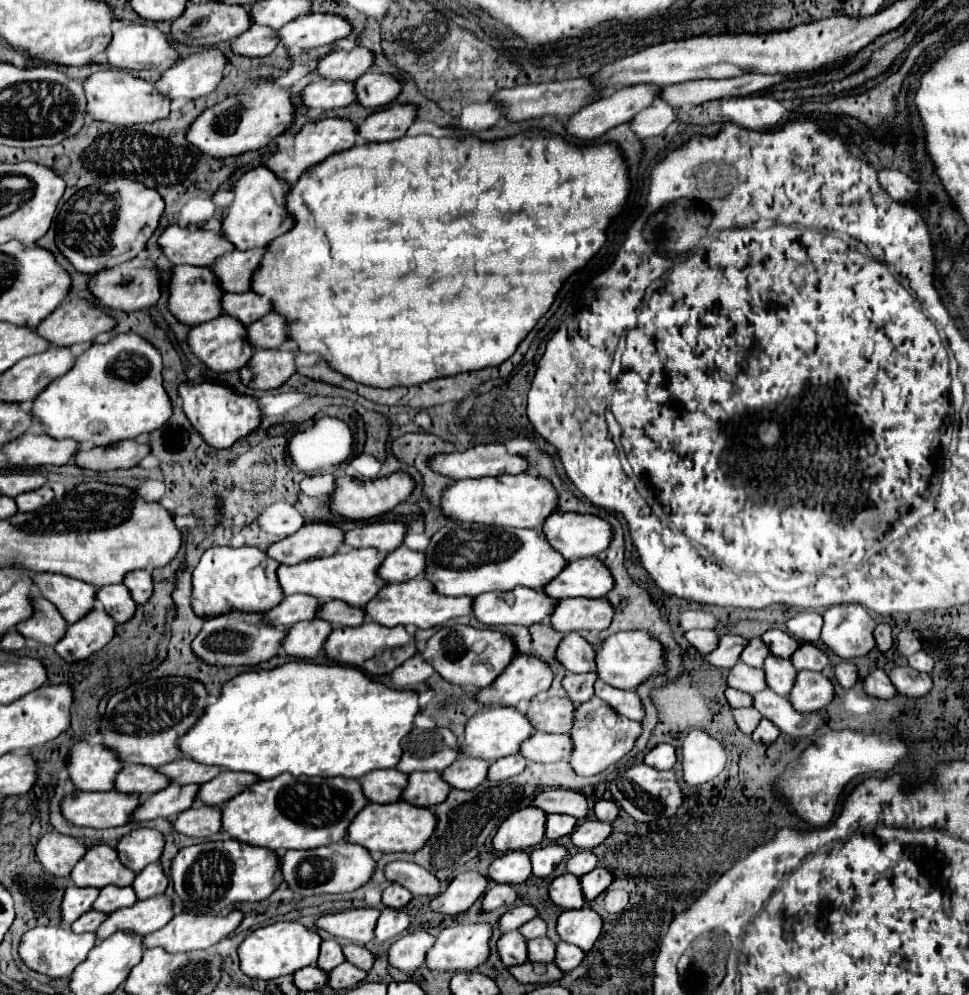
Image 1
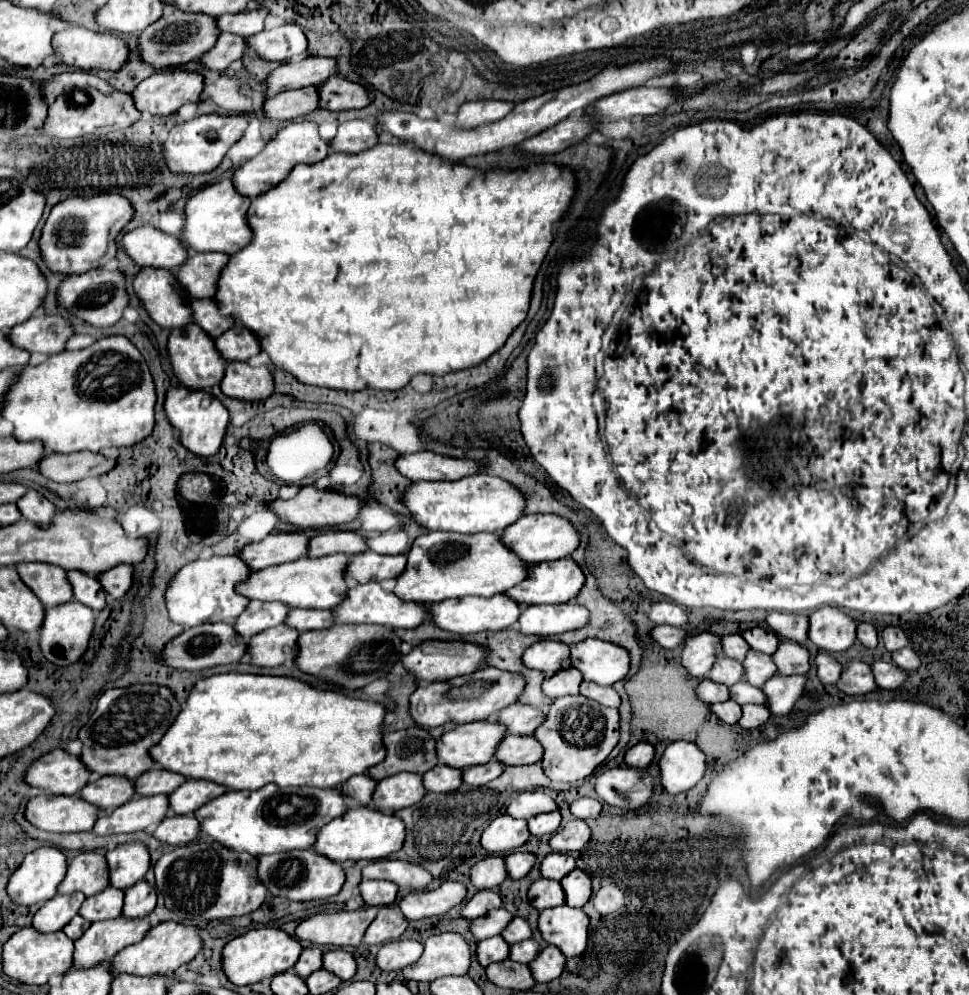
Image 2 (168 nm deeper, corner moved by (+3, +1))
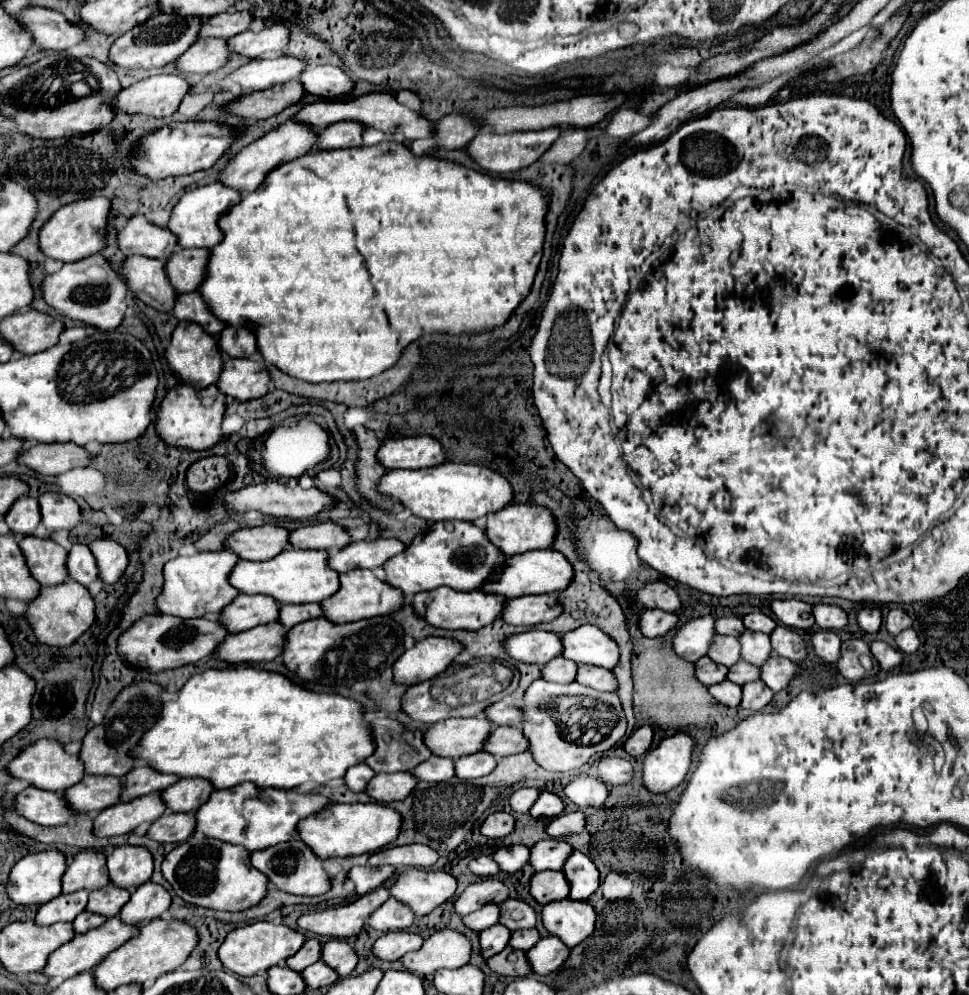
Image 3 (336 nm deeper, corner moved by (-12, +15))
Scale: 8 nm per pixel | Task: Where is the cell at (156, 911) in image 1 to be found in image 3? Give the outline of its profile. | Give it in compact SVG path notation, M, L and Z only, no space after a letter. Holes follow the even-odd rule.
M112 916L106 920L106 924L102 924L100 928L86 932L86 934L78 934L72 942L60 946L48 960L48 966L44 968L44 974L54 978L54 976L62 976L62 978L70 978L76 976L84 970L92 970L96 964L100 964L112 950L120 948L124 942L128 942L130 938L138 936L138 926L136 924L124 924L118 916Z

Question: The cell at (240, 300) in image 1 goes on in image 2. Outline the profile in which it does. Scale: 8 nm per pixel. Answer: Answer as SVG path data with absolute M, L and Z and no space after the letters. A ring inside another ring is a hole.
M189 300L189 306L193 310L193 324L201 326L211 338L219 338L233 326L233 318L223 314L213 300Z

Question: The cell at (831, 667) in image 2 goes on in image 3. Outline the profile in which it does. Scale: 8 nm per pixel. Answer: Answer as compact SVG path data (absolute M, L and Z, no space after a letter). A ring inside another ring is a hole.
M820 630L812 636L812 644L816 654L826 662L838 662L840 660L840 638L830 630Z

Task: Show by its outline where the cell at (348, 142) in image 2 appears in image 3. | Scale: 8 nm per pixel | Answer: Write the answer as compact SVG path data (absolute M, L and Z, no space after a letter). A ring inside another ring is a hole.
M348 120L348 122L336 122L330 124L320 132L320 140L316 144L316 150L332 150L332 148L350 148L350 146L360 146L362 144L362 134L366 126Z

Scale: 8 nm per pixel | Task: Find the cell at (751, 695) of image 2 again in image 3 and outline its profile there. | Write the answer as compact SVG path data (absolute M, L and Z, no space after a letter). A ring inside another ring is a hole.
M742 660L740 664L734 664L734 666L730 668L728 680L732 680L732 682L738 684L738 686L748 684L748 682L754 682L754 680L760 680L760 668Z

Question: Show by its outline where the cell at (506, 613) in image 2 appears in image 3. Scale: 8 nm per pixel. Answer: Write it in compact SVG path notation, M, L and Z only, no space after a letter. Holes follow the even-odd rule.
M436 588L432 592L420 592L412 598L412 606L418 616L428 620L428 624L436 628L446 628L446 630L480 630L492 620L500 618L504 612L504 604L508 598L500 594L490 594L490 592L480 592L480 590L470 590L470 592L458 592L452 588Z

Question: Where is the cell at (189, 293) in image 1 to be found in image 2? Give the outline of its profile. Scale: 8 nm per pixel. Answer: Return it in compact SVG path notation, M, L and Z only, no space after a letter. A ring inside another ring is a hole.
M141 268L133 278L133 288L141 306L161 328L171 330L193 322L187 298L169 270Z

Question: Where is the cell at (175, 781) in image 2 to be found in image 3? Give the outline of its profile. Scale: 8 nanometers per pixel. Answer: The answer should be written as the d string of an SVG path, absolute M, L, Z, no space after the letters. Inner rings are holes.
M136 764L126 780L124 780L124 788L122 788L122 802L138 798L138 796L146 796L152 792L162 792L168 786L172 786L176 780L180 780L180 776L172 776L172 774L162 774L156 772L152 768L148 768L146 764Z

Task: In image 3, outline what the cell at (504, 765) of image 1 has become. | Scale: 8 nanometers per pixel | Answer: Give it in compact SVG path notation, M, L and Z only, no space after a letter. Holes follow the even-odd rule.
M476 752L472 756L462 756L454 762L456 776L460 780L474 780L490 774L496 768L496 758L490 752Z

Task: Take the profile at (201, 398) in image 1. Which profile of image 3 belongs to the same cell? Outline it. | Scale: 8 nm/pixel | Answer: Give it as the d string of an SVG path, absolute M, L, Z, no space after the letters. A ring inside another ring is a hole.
M178 384L168 390L166 398L160 404L160 410L154 412L156 428L164 442L178 448L190 450L208 450L216 446L222 438L222 420L226 412L226 394L218 390L218 386L194 388L192 384Z

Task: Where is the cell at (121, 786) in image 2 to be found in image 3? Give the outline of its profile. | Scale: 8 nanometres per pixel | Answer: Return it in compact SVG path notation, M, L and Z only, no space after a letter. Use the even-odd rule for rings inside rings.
M84 776L78 784L64 790L68 804L80 814L94 814L120 802L124 780L116 776Z

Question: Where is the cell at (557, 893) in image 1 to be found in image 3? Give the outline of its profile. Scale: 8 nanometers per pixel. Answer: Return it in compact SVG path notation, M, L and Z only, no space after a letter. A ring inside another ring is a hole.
M544 870L536 872L530 880L530 894L538 904L550 904L554 900L564 900L570 894L570 884L564 876L564 872Z

